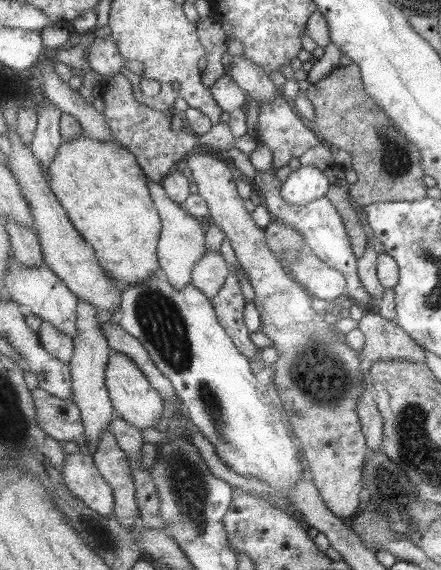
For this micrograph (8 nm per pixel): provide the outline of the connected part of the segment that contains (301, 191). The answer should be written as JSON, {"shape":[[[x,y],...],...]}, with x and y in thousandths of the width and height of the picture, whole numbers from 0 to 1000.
{"shape":[[[680,289],[637,321],[633,342],[658,361],[685,361],[739,344],[746,328],[748,319],[730,300],[707,289]]]}

